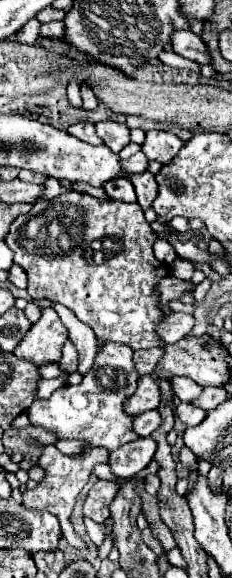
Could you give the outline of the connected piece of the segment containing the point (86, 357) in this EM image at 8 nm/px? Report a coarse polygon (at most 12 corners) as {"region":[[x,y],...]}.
{"region":[[52,303],[80,353],[78,371],[90,371],[96,335],[72,309]]}

